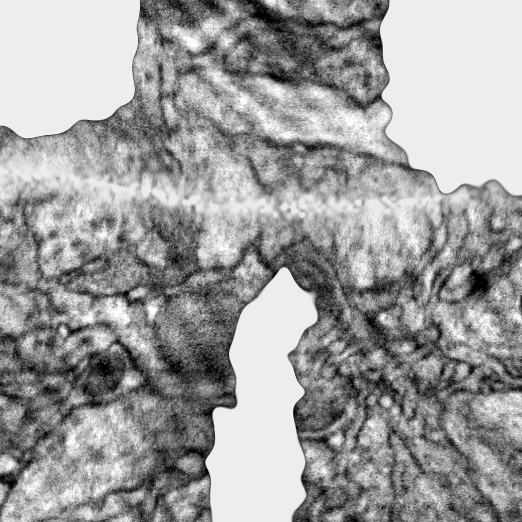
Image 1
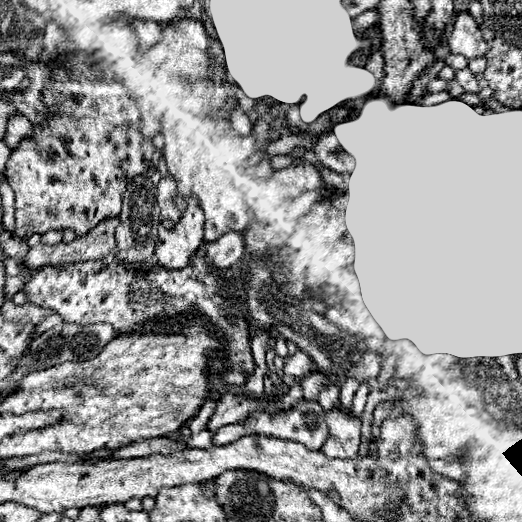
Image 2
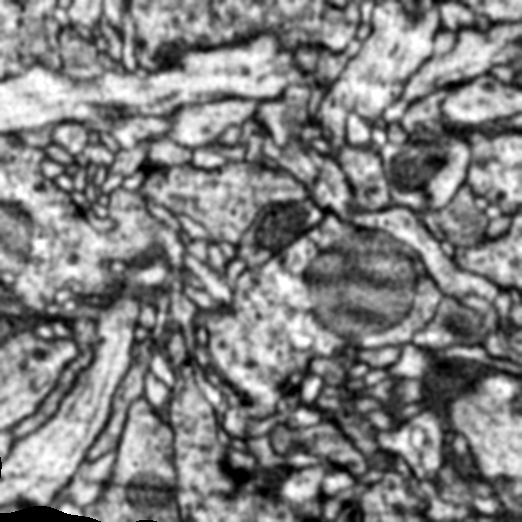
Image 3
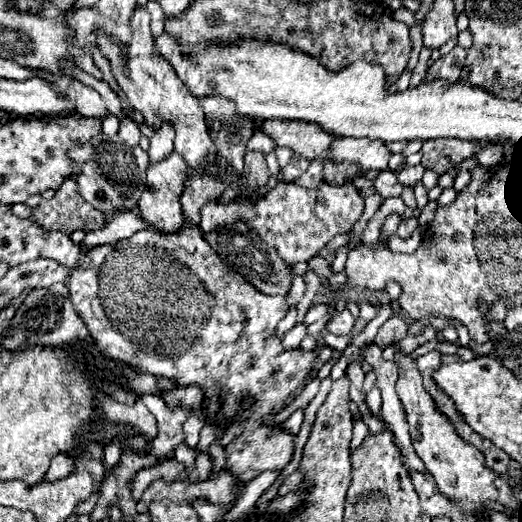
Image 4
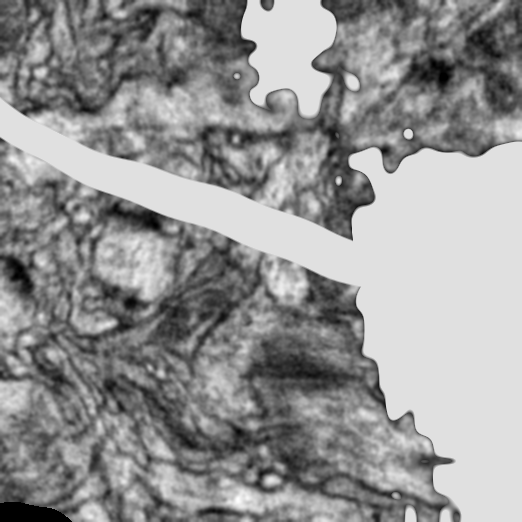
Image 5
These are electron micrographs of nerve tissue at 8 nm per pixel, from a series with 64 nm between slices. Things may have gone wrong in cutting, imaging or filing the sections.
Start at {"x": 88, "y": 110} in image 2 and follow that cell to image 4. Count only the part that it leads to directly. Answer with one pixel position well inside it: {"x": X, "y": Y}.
{"x": 29, "y": 157}

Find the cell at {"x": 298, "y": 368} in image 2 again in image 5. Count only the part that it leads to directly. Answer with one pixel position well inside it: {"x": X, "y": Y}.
{"x": 137, "y": 375}

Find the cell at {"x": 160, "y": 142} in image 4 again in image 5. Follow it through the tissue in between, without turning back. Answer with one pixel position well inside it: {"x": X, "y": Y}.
{"x": 310, "y": 209}

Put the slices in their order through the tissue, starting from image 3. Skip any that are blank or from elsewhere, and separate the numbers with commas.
3, 4, 1, 5, 2

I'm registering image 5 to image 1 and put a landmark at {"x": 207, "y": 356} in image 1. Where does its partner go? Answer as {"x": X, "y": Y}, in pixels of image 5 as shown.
{"x": 300, "y": 374}

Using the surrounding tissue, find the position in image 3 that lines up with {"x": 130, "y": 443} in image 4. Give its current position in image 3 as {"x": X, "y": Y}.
{"x": 372, "y": 416}

